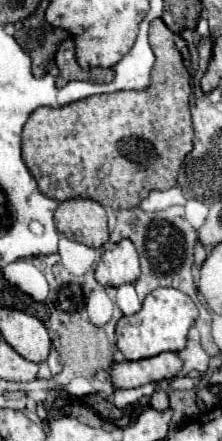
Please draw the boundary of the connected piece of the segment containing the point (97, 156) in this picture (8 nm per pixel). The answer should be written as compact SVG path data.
M154 19L150 23L150 47L156 55L156 63L154 63L154 69L152 69L152 75L150 75L150 85L144 89L144 91L116 91L116 93L110 93L110 95L92 95L92 97L86 97L86 99L80 99L80 101L74 101L74 103L68 103L64 107L38 107L30 119L26 121L24 125L24 131L22 131L22 159L26 163L26 167L30 169L30 173L34 175L34 179L38 181L38 189L56 199L56 201L66 201L66 199L74 199L74 197L86 197L86 199L94 199L98 201L100 205L104 207L112 207L112 209L126 209L126 207L134 207L134 205L140 205L140 201L144 197L148 197L148 193L152 189L170 189L176 185L176 175L182 167L182 161L184 157L192 151L192 137L194 137L194 131L192 131L192 121L190 121L190 107L188 107L188 99L190 99L190 75L188 75L188 69L186 69L186 41L172 33L162 19Z

